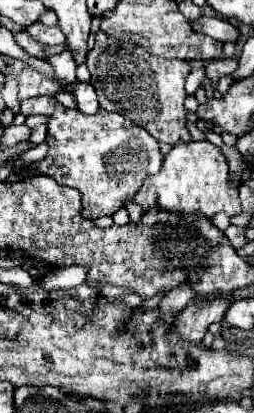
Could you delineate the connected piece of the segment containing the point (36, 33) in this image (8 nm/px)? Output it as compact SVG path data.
M36 21L30 27L26 27L26 31L28 31L28 35L32 35L32 39L36 39L42 45L64 45L64 41L66 41L66 37L58 25L46 27L40 21Z

